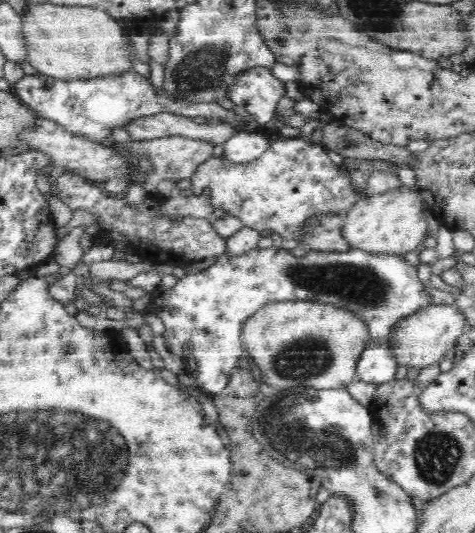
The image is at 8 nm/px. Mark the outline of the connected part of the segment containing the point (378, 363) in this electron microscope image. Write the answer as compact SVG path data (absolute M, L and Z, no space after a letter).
M379 338L369 343L357 364L359 380L375 385L389 382L397 376L399 362L393 353L388 338Z

